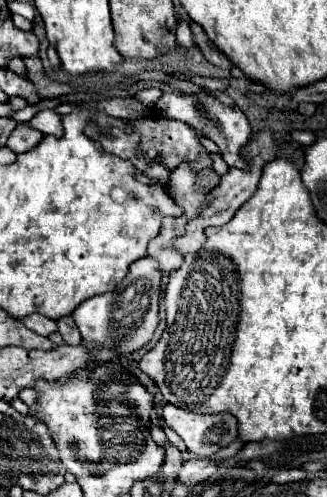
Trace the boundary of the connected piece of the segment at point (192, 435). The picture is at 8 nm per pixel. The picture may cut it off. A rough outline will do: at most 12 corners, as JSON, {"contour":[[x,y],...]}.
{"contour":[[164,405],[188,451],[210,457],[238,437],[232,413]]}

